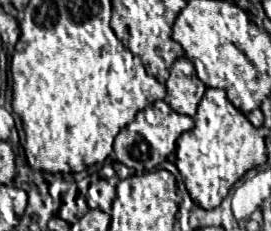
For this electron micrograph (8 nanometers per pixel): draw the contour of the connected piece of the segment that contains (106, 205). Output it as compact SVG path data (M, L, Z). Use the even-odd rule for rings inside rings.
M100 178L90 185L86 201L90 209L97 209L110 214L112 202L116 196L116 188L109 184L106 179Z

